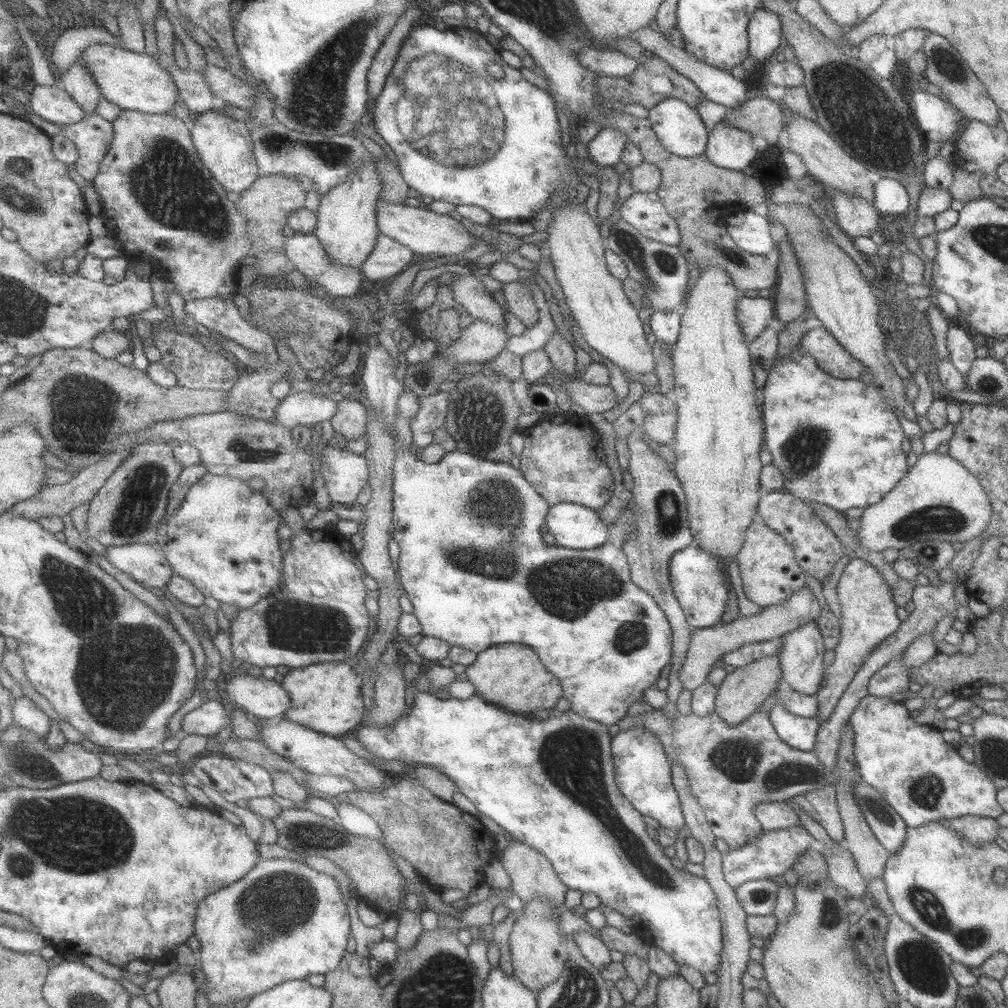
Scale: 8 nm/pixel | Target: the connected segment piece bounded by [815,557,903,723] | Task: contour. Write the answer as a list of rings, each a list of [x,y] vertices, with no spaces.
[[[852,558],[845,566],[837,584],[837,595],[841,604],[841,640],[836,646],[836,656],[831,666],[826,666],[826,680],[815,695],[819,702],[816,720],[822,722],[832,714],[836,703],[847,692],[850,682],[861,670],[869,654],[888,636],[900,628],[902,620],[898,619],[898,605],[895,603],[890,585],[870,563],[861,558]]]

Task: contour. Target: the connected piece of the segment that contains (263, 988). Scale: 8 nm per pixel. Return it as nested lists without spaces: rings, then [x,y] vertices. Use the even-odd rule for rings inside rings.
[[[286,853],[276,859],[262,859],[259,866],[240,882],[208,896],[200,904],[196,937],[201,944],[199,964],[207,974],[205,994],[211,1004],[229,1007],[233,1000],[254,998],[290,980],[302,980],[312,974],[334,972],[349,951],[352,920],[348,904],[334,876],[319,872],[301,857]]]

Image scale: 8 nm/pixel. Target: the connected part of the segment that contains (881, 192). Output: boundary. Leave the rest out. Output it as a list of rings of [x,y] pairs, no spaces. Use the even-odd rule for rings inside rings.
[[[882,177],[874,185],[873,206],[879,214],[903,214],[909,207],[908,191],[898,180]]]

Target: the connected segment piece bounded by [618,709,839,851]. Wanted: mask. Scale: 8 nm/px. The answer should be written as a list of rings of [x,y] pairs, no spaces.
[[[648,709],[643,714],[633,717],[626,716],[618,722],[620,730],[644,725],[650,729],[662,742],[666,756],[671,764],[680,762],[686,769],[690,790],[696,797],[698,804],[707,816],[711,824],[712,832],[716,837],[722,838],[730,851],[742,848],[752,837],[756,838],[762,834],[762,825],[753,813],[753,808],[761,802],[784,801],[794,796],[820,793],[823,786],[829,782],[836,785],[839,780],[839,767],[836,763],[829,769],[816,758],[814,752],[805,752],[792,749],[777,735],[773,724],[770,722],[769,713],[758,710],[740,724],[726,724],[715,712],[706,716],[698,716],[690,713],[681,715],[680,713],[670,718],[661,709]]]

